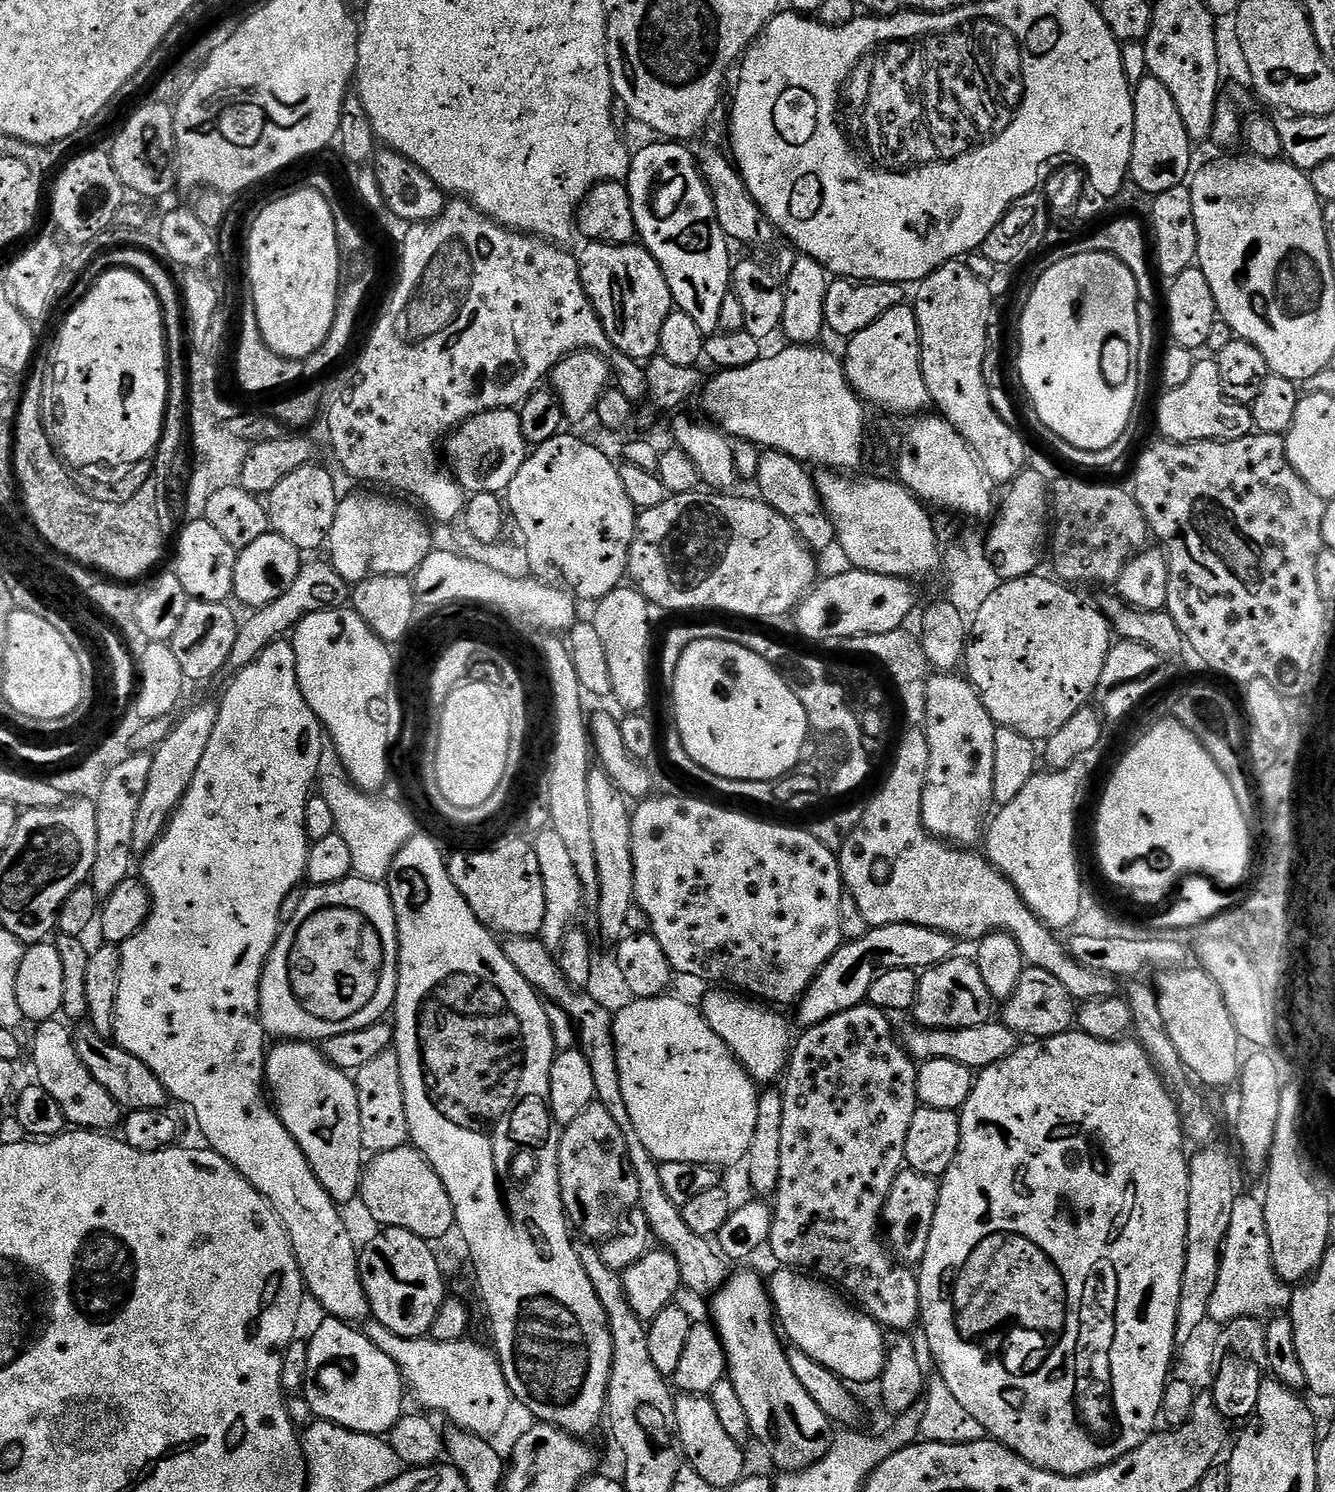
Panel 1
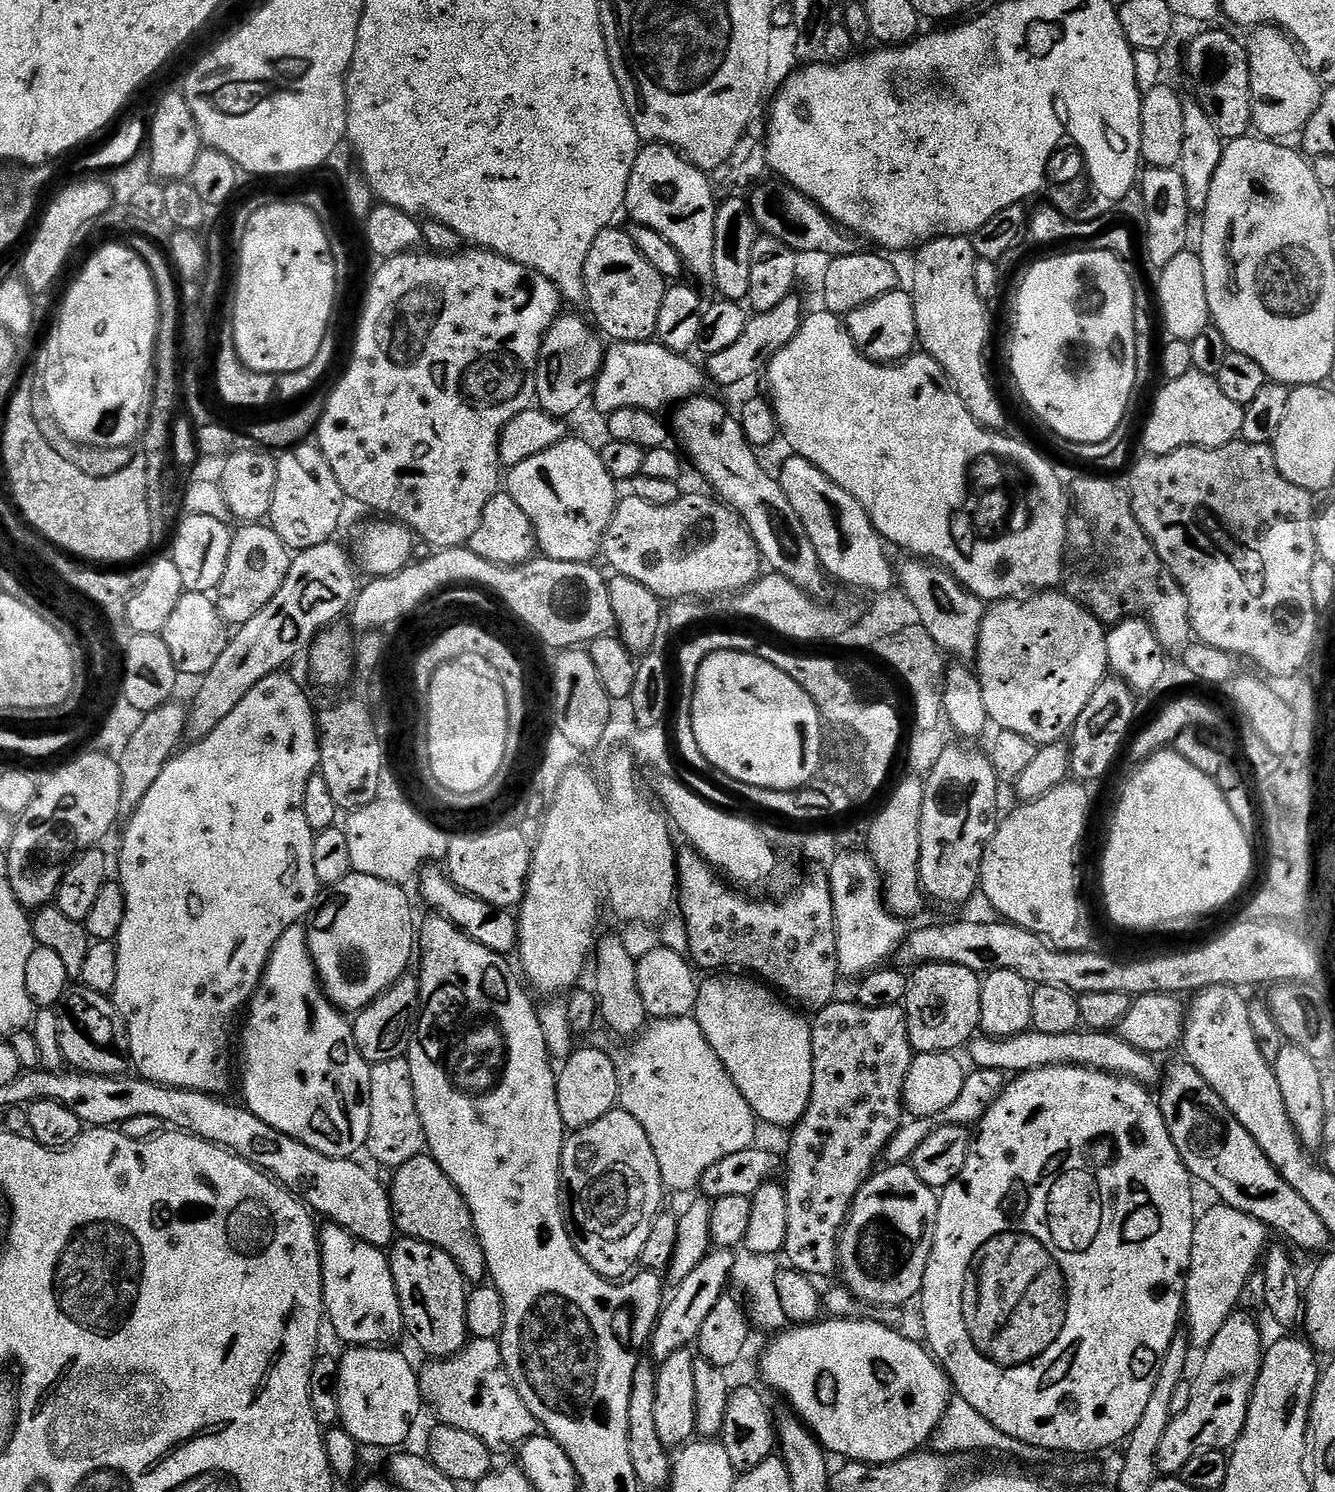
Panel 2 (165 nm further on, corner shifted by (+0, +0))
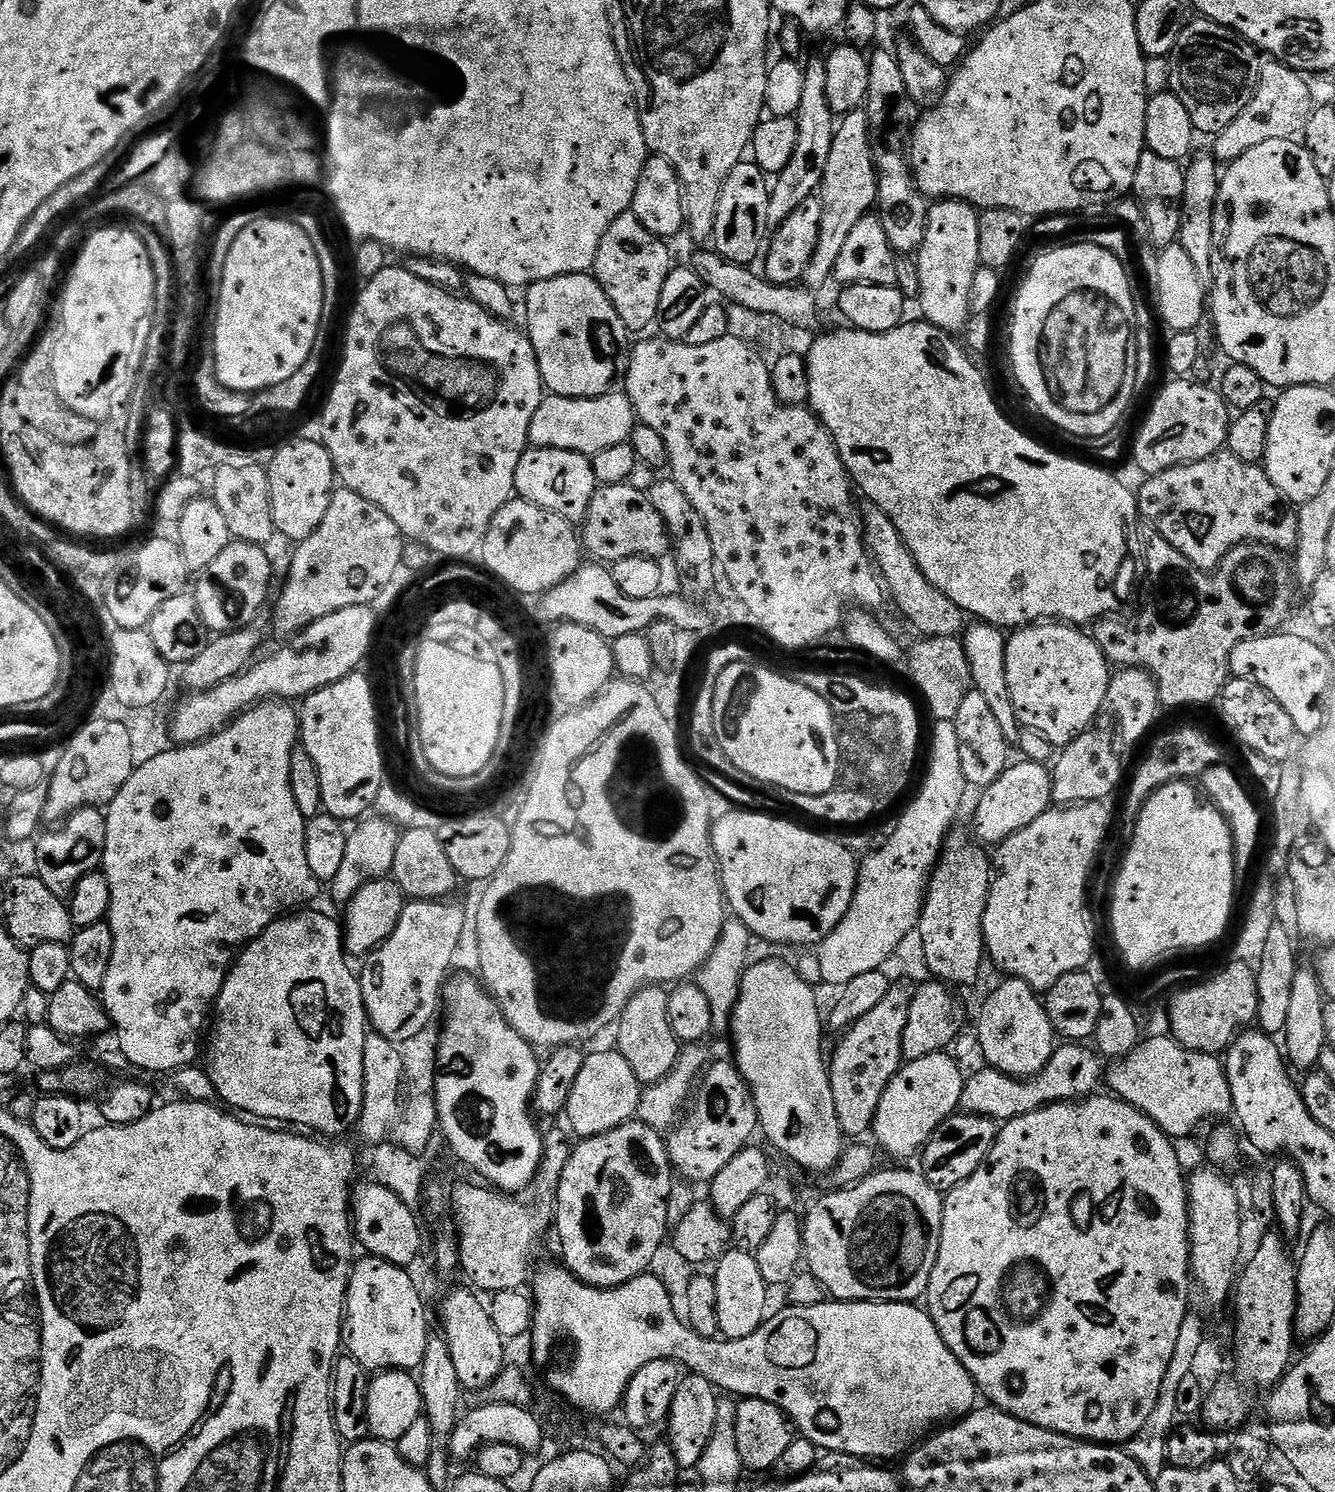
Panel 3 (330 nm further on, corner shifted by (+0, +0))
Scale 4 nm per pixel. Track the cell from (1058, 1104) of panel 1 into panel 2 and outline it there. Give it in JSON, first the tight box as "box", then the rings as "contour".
{"box":[918,1064,1198,1458],"contour":[[[1063,1064],[1039,1068],[1033,1072],[1021,1072],[1015,1078],[1009,1079],[1004,1085],[1004,1093],[990,1106],[979,1124],[975,1125],[970,1154],[966,1158],[966,1166],[962,1166],[962,1174],[954,1178],[939,1193],[938,1222],[934,1230],[934,1246],[926,1266],[926,1278],[922,1282],[922,1290],[918,1297],[920,1316],[924,1319],[924,1336],[927,1347],[933,1356],[939,1360],[944,1373],[952,1382],[955,1395],[978,1410],[994,1427],[1011,1438],[1021,1439],[1030,1446],[1044,1447],[1046,1450],[1058,1451],[1063,1454],[1073,1452],[1076,1458],[1084,1458],[1087,1452],[1100,1452],[1103,1448],[1112,1448],[1115,1444],[1123,1445],[1132,1435],[1134,1426],[1142,1419],[1146,1406],[1150,1403],[1150,1394],[1154,1394],[1154,1386],[1158,1382],[1158,1374],[1162,1370],[1162,1362],[1166,1358],[1166,1350],[1170,1350],[1170,1342],[1178,1335],[1182,1317],[1185,1315],[1185,1275],[1190,1266],[1191,1243],[1194,1237],[1195,1224],[1198,1219],[1196,1200],[1192,1197],[1194,1181],[1188,1173],[1188,1167],[1182,1162],[1174,1142],[1170,1138],[1170,1130],[1166,1130],[1166,1122],[1160,1113],[1160,1105],[1154,1099],[1145,1085],[1126,1076],[1114,1076],[1111,1072],[1099,1072],[1094,1068],[1080,1068],[1077,1064]]]}

